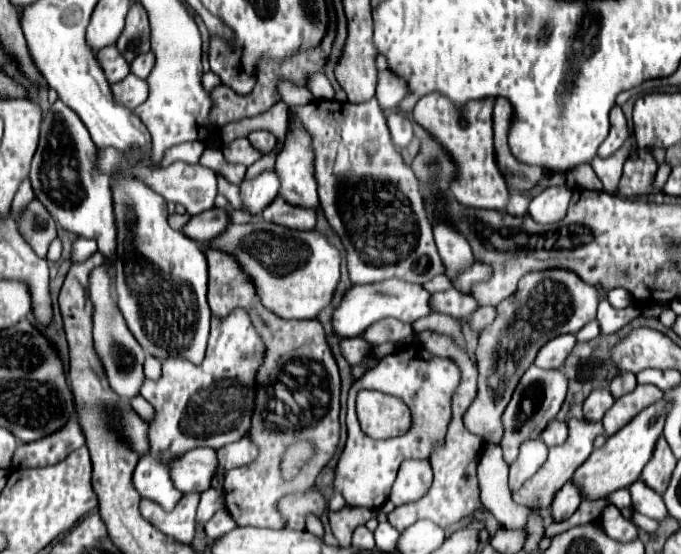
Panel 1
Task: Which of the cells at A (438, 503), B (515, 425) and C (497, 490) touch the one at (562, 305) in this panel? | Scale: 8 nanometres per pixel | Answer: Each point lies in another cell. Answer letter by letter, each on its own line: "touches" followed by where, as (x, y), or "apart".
A: touches (470, 405)
B: touches (509, 402)
C: touches (492, 443)

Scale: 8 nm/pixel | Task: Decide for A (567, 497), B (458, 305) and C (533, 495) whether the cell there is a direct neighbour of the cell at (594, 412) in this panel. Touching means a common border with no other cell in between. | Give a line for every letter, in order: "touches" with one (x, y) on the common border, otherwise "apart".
A: apart
B: apart
C: touches (591, 421)

